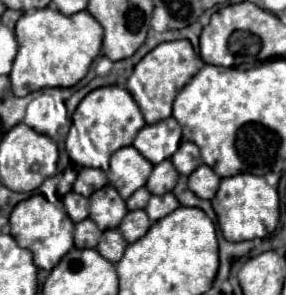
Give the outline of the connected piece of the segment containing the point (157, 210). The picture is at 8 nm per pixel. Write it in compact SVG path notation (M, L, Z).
M167 192L167 194L163 194L163 196L151 196L145 212L147 212L147 216L149 216L153 222L157 222L157 220L165 218L167 214L171 214L173 210L177 210L177 208L179 208L177 198L175 198L171 192Z

